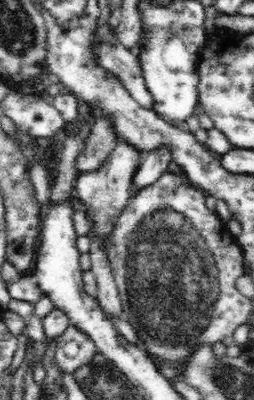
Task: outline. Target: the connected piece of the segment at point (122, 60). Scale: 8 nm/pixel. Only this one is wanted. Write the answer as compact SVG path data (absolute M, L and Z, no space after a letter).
M101 26L98 31L96 53L99 66L111 75L115 75L130 96L143 108L152 109L152 97L149 96L142 75L139 55L121 44L113 28Z

